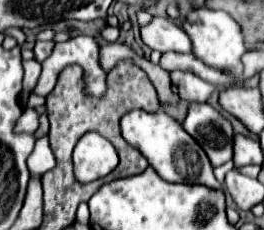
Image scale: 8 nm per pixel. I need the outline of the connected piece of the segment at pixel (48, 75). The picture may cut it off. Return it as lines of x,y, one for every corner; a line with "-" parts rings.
87,35
71,37
65,43
55,43
53,53
43,61
43,71
39,75
39,81
33,89
37,95
47,95
59,77
59,71
63,71
67,65
81,65
87,75
87,89
91,95
101,97
105,91
105,71
99,65
99,45
97,39

